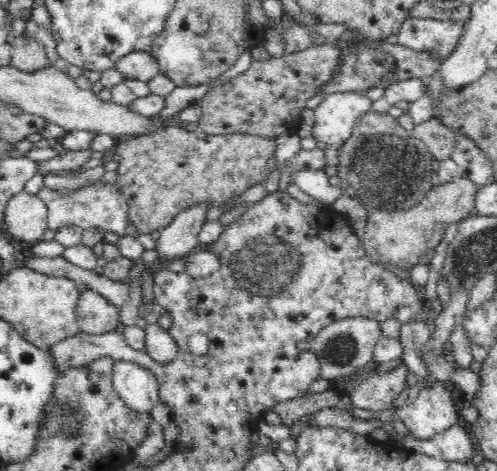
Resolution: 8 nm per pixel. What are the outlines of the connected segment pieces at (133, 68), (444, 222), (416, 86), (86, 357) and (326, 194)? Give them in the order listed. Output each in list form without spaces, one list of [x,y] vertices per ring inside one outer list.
[[[136,51],[124,55],[114,66],[120,70],[123,78],[130,80],[143,80],[148,82],[154,76],[158,76],[159,64],[156,58],[151,55],[151,51]]]
[[[458,176],[452,182],[434,187],[414,208],[370,213],[363,239],[367,254],[377,262],[390,262],[408,271],[414,264],[430,265],[434,249],[445,238],[447,226],[476,213],[478,190],[480,187],[472,180]]]
[[[422,79],[402,80],[390,85],[383,84],[383,86],[384,94],[382,94],[382,98],[373,102],[373,109],[376,112],[388,112],[391,106],[401,100],[414,103],[418,98],[422,98],[425,92]]]
[[[121,329],[101,335],[80,331],[62,342],[54,343],[49,350],[55,356],[57,368],[62,372],[79,365],[89,365],[103,356],[136,364],[140,360],[140,352],[126,342]]]
[[[324,169],[302,170],[293,178],[293,182],[306,195],[332,206],[341,196],[341,187],[337,187],[334,180],[331,180]]]

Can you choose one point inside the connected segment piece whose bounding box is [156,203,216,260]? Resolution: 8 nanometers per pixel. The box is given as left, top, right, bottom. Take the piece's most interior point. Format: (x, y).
(181, 237)

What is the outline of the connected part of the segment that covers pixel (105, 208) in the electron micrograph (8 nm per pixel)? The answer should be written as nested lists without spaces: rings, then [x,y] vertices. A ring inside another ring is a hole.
[[[100,180],[98,183],[73,189],[70,193],[60,193],[50,188],[43,187],[37,194],[48,208],[48,227],[50,231],[60,232],[67,228],[78,228],[86,231],[91,228],[102,229],[102,231],[116,234],[124,238],[134,231],[130,221],[130,207],[126,203],[126,197],[118,187],[118,182],[113,184]]]

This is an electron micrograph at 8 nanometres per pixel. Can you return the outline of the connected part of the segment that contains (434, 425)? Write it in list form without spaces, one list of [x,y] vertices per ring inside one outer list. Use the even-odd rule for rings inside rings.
[[[435,381],[434,385],[424,387],[417,398],[408,406],[393,408],[391,419],[402,421],[409,435],[415,440],[432,440],[436,434],[445,432],[448,428],[458,424],[458,412],[452,401],[450,392],[444,387],[443,381]]]

